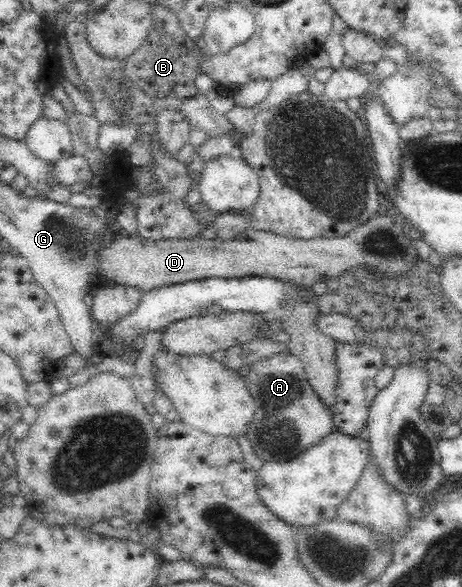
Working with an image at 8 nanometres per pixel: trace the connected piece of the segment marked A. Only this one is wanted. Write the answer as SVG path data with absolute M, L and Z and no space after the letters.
M284 352L268 356L249 367L250 373L244 382L257 409L246 437L252 440L254 452L263 462L290 460L336 430L333 413L324 407L324 403L314 393L296 355Z

